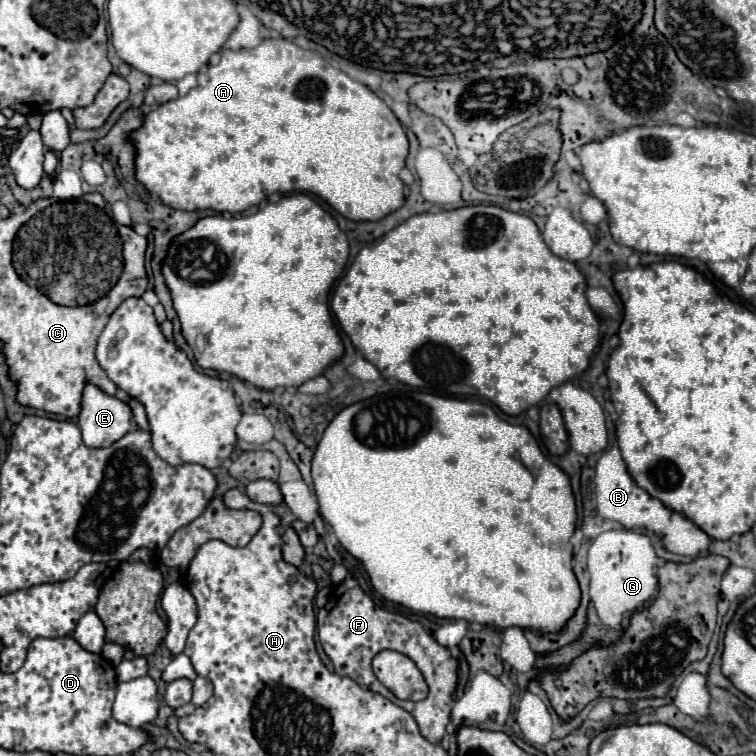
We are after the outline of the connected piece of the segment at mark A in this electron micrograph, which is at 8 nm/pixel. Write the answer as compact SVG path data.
M279 38L279 40L263 40L257 48L243 48L243 50L227 50L223 48L219 52L219 62L215 66L205 66L197 74L197 88L189 90L185 96L169 100L165 104L159 104L151 112L145 114L145 120L141 128L133 130L129 134L129 140L135 146L135 178L149 190L151 194L157 194L163 204L177 208L177 210L215 210L215 212L245 212L251 206L259 206L269 194L273 192L306 192L319 198L323 198L327 204L331 204L339 214L343 214L349 220L381 220L387 214L401 208L405 202L405 184L399 180L399 170L405 166L409 142L407 136L397 120L397 116L391 112L391 108L365 84L351 80L345 72L329 66L321 56L317 56L311 50L303 50L295 46L291 40Z

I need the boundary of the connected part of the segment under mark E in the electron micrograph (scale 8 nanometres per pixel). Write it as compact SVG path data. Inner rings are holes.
M85 386L77 424L89 448L107 448L131 430L133 412L125 402L103 394L97 386Z

